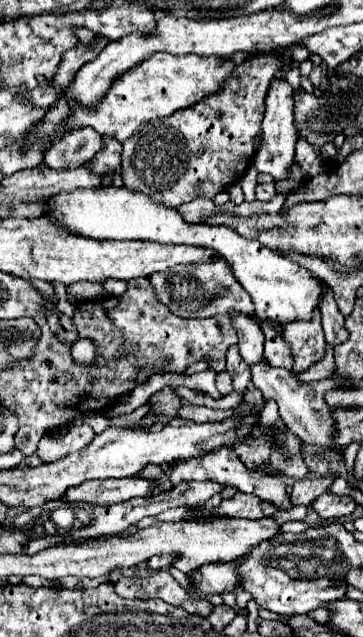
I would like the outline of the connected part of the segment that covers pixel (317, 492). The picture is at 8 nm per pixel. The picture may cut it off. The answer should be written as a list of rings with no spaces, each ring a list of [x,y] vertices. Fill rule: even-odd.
[[[330,476],[330,478],[302,478],[302,480],[296,480],[296,484],[294,484],[292,492],[290,492],[292,504],[310,506],[312,500],[316,500],[318,496],[322,496],[328,490],[332,480],[334,480],[334,476]]]

